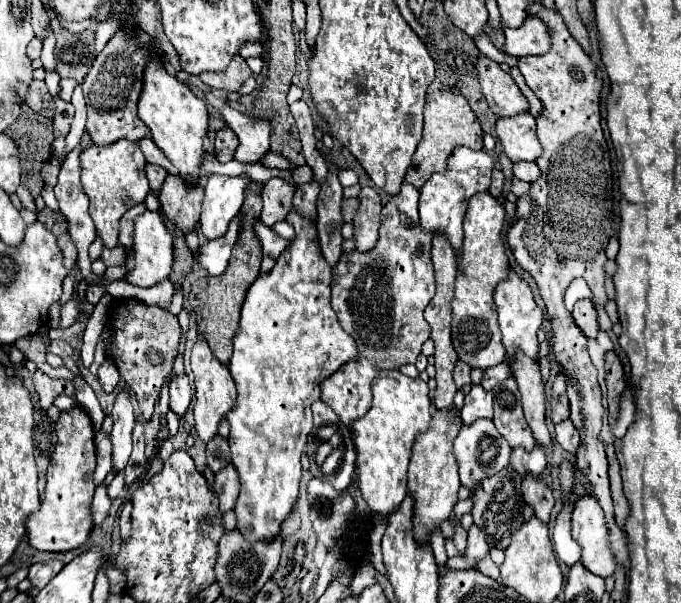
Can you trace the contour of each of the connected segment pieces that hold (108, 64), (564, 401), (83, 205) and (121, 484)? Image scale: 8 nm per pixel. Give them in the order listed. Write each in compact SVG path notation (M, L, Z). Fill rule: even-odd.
M117 31L105 49L97 55L93 61L89 73L85 75L85 81L81 83L83 95L87 101L87 133L91 135L95 145L109 145L119 139L129 139L129 141L139 141L147 137L149 129L147 125L137 117L137 101L143 85L143 69L147 65L147 47L143 43L153 45L153 51L163 55L159 45L147 35L141 33L137 39L129 39L125 33Z
M557 375L551 387L551 419L553 423L561 423L569 419L569 399L565 395L565 375Z
M75 147L75 149L67 155L67 159L63 161L61 173L59 173L59 181L57 181L57 185L55 185L55 197L57 197L57 201L59 201L59 207L61 207L63 217L67 219L67 225L69 225L67 229L69 229L71 241L73 241L75 247L77 247L77 267L79 267L79 271L81 271L81 275L83 275L85 279L89 279L89 283L93 283L93 281L103 281L103 279L91 273L91 259L89 259L89 255L87 255L87 249L89 249L89 245L97 239L97 233L95 233L95 225L93 225L93 221L91 221L91 217L89 217L89 213L87 213L89 197L85 197L85 193L83 193L83 189L81 189L81 181L79 181L79 175L81 175L79 153L81 153L81 147Z
M123 471L111 481L111 485L109 485L109 489L107 489L107 495L109 495L109 499L113 501L113 499L117 499L119 497L119 493L125 489L125 481L123 481Z

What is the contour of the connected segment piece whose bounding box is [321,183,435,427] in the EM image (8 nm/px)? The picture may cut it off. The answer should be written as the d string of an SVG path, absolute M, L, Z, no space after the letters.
M403 183L399 195L383 205L375 249L367 253L343 253L333 267L331 305L341 327L355 339L359 355L357 361L345 363L345 367L321 383L321 401L325 401L347 427L369 411L375 371L399 369L405 363L415 363L421 345L431 333L429 323L423 319L423 311L435 295L429 253L431 237L421 231L417 201L419 191L413 185Z

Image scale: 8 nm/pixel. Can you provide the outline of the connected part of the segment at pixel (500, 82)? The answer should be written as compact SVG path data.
M479 55L475 67L485 101L497 117L511 117L515 113L529 111L529 103L511 79L511 75L505 73L495 61L485 55Z

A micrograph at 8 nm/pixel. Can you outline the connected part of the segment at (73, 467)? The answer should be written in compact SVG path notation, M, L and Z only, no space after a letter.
M79 407L61 411L61 417L55 425L57 445L51 453L47 467L47 485L41 497L41 507L27 521L27 541L37 551L65 553L87 541L87 535L93 529L91 519L91 499L95 491L93 471L95 471L95 445L93 445L93 427L89 415Z

